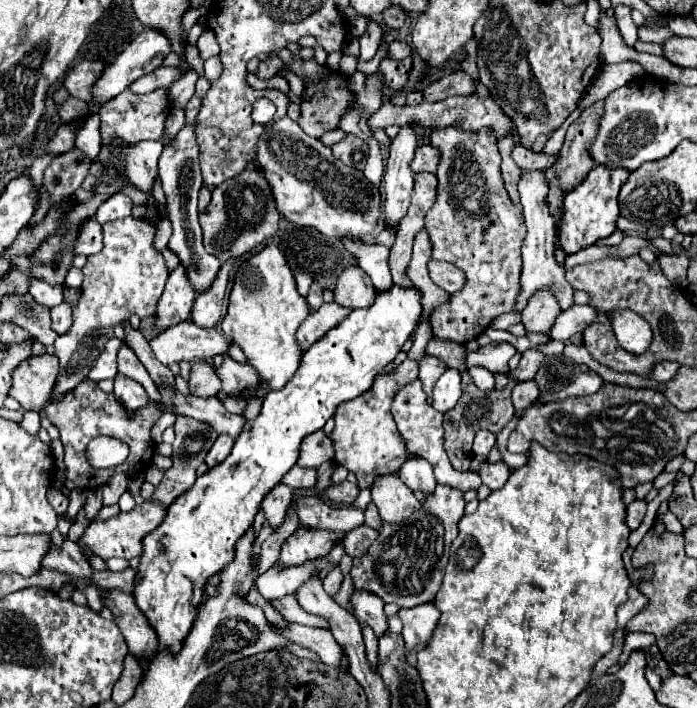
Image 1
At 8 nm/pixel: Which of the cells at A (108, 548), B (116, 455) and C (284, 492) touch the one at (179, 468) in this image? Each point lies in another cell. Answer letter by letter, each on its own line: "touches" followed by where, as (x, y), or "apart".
A: touches (160, 502)
B: apart
C: apart

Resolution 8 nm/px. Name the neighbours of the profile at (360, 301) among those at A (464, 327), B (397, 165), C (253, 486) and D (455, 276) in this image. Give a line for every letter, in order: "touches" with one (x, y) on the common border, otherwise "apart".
A: apart
B: apart
C: touches (369, 304)
D: apart

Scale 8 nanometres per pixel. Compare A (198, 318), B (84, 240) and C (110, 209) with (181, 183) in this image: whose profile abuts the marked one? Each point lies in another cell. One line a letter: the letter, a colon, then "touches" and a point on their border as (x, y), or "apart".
A: touches (213, 280)
B: apart
C: apart

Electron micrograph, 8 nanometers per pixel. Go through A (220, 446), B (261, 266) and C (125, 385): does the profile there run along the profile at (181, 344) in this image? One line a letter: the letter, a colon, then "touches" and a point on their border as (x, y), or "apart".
A: apart
B: touches (225, 336)
C: apart

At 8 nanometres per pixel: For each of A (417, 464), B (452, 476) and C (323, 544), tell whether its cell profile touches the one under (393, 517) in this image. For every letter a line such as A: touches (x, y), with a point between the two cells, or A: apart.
A: touches (404, 483)
B: apart
C: apart

